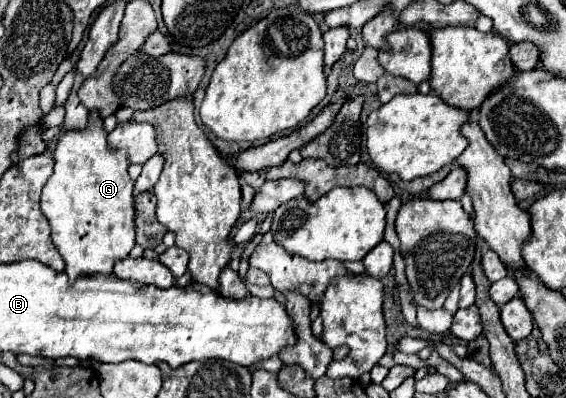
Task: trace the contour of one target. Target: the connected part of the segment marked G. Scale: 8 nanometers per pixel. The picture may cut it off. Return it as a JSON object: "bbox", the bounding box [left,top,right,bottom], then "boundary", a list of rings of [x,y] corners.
{"bbox":[42,111,134,281],"boundary":[[[98,111],[88,113],[88,125],[84,129],[62,131],[54,149],[54,173],[42,189],[42,213],[50,221],[52,241],[66,261],[70,281],[94,273],[110,275],[114,263],[128,257],[134,247],[134,181],[128,175],[128,153],[124,149],[110,149],[106,137],[108,131]]]}

